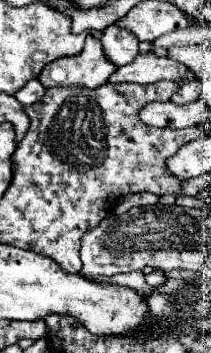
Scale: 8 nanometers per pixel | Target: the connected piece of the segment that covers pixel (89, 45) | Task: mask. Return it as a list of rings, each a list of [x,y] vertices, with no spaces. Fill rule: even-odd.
[[[87,36],[81,54],[53,60],[43,68],[39,80],[45,88],[51,86],[85,86],[97,88],[107,82],[107,78],[117,70],[113,62],[107,60],[101,42],[95,36]]]

